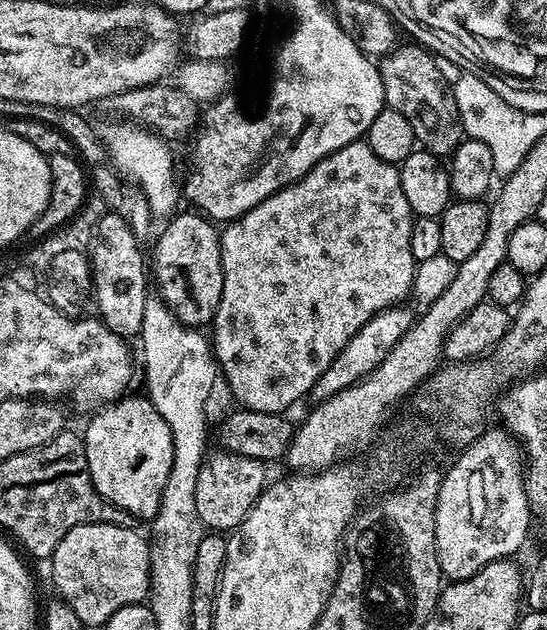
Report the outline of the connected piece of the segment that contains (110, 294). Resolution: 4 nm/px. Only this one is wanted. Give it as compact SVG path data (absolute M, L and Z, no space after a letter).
M105 212L97 222L97 239L91 250L93 296L99 320L119 338L136 339L143 328L143 311L151 296L151 278L145 275L145 254L139 236L121 212Z

